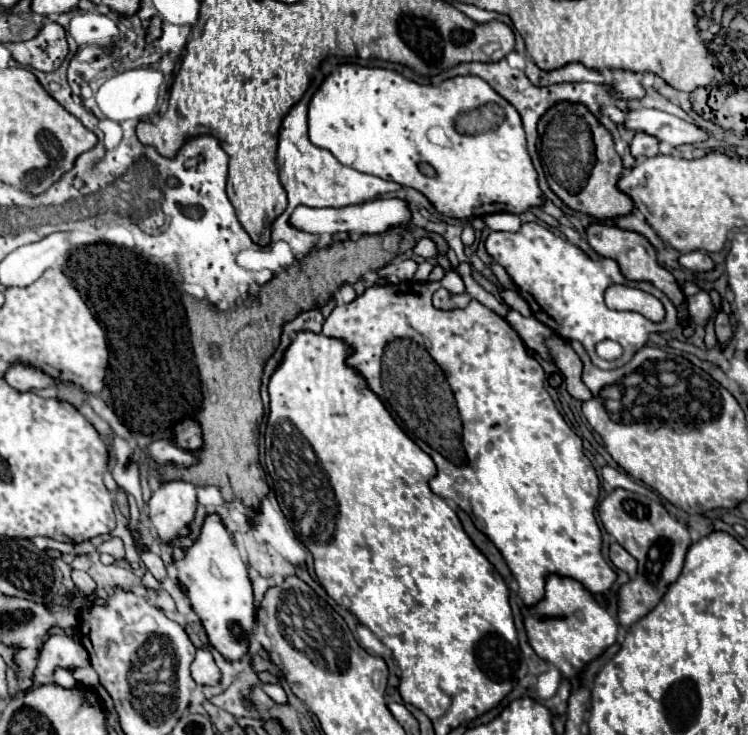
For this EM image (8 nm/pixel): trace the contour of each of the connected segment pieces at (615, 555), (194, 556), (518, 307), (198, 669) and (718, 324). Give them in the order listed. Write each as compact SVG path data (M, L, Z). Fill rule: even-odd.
M611 543L611 549L609 549L609 559L613 561L613 565L621 571L625 571L629 577L635 575L637 571L637 561L633 555L629 555L619 543Z
M217 515L205 519L199 539L185 551L181 561L173 563L173 569L177 581L187 587L189 603L201 617L209 643L223 655L223 659L239 661L249 649L249 635L255 621L253 587L239 549Z
M505 289L503 293L501 293L501 297L503 297L503 301L511 307L511 309L515 309L515 311L519 311L521 315L531 315L531 309L529 309L529 305L527 305L527 301L517 293L517 291L511 291L511 289Z
M197 649L197 655L191 663L191 675L199 685L215 685L219 683L219 669L215 667L213 655L209 649Z
M725 313L717 315L717 321L715 321L715 331L717 331L717 339L727 345L729 339L731 339L731 323L729 323L729 317Z

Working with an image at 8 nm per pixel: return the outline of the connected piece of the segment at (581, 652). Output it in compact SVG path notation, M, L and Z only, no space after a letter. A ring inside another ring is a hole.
M551 575L545 585L545 599L529 609L523 609L523 613L529 643L535 653L543 661L555 665L567 679L579 679L581 671L617 641L617 621L595 603L581 583L567 577Z

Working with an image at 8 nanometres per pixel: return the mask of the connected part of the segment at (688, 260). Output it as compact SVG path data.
M691 251L691 253L681 255L679 265L689 271L695 271L695 273L707 273L707 271L713 271L713 267L715 267L711 257L703 251Z

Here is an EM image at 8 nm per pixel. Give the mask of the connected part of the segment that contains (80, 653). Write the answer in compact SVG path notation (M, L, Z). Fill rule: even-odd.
M51 635L45 641L43 651L39 655L37 673L41 673L43 677L53 677L53 671L57 667L63 667L69 673L73 673L75 669L87 665L89 655L81 643L73 641L69 635Z

